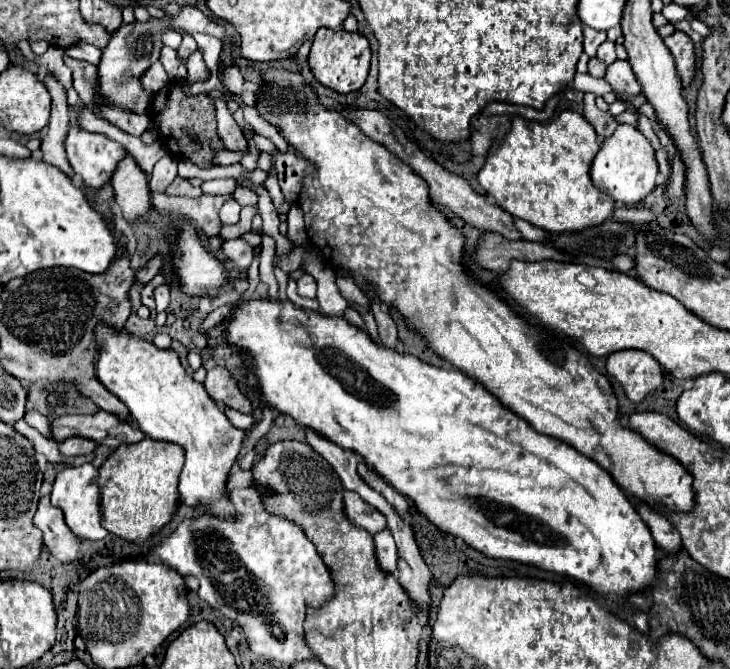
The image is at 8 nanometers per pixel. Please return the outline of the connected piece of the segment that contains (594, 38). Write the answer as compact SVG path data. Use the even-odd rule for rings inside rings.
M583 28L583 34L585 34L585 42L583 42L585 54L595 56L597 48L607 40L605 32L599 32L599 30L593 30L593 28Z

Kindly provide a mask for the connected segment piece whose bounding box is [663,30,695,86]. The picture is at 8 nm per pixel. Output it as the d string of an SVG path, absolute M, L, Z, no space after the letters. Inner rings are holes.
M675 30L671 36L663 38L663 42L675 58L677 72L681 76L683 86L689 86L689 82L693 80L693 74L695 74L695 48L693 48L691 38L685 32Z

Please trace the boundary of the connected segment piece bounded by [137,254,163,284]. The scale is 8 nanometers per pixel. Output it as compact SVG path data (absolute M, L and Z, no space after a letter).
M155 254L155 256L143 266L143 270L137 272L137 280L141 280L143 284L147 284L147 282L159 272L161 266L163 266L163 256L161 256L161 254Z

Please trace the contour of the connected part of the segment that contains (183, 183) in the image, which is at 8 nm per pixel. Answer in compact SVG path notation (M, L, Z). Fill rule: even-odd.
M175 178L175 182L167 188L169 196L187 196L187 198L195 198L201 196L201 188L193 188L185 178Z

